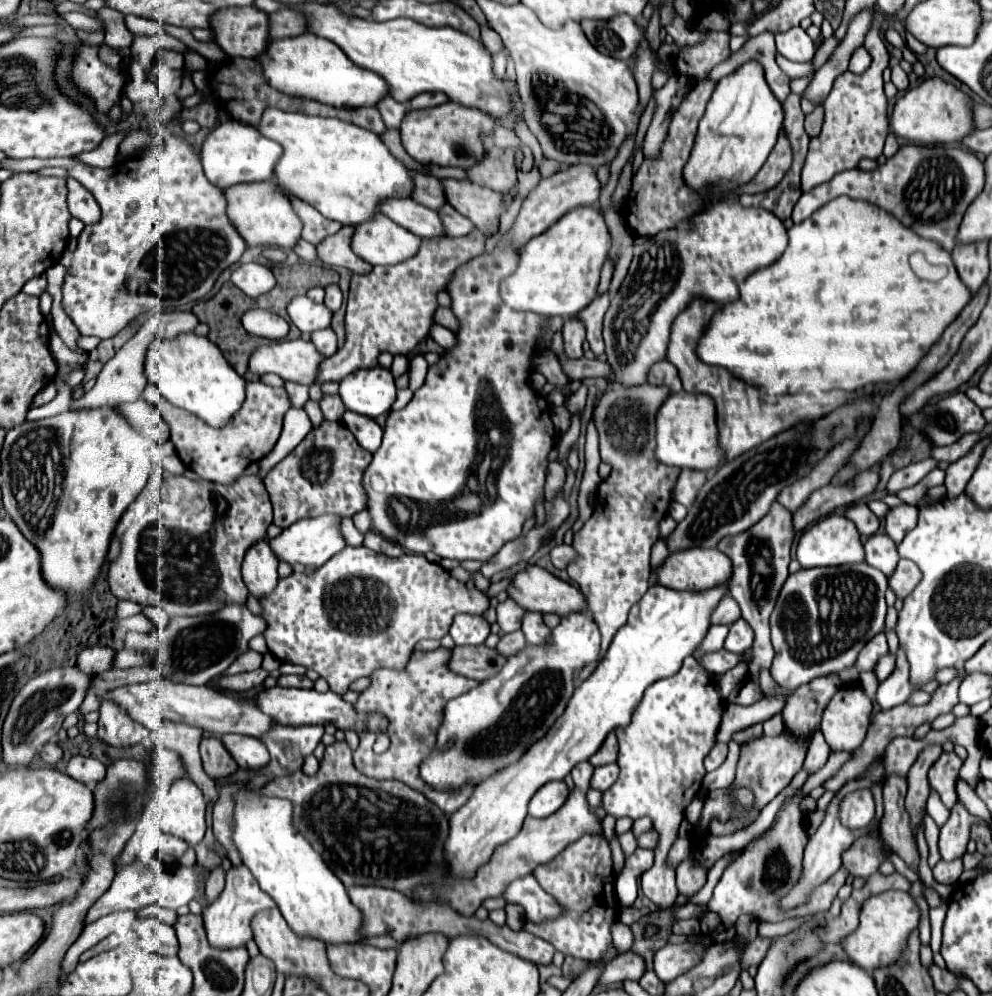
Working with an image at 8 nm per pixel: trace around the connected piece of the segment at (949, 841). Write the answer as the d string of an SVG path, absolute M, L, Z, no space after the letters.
M958 801L950 809L950 819L944 823L944 827L940 827L938 849L940 849L942 861L960 859L966 853L966 845L968 845L968 835L970 835L972 823L974 823L972 815Z

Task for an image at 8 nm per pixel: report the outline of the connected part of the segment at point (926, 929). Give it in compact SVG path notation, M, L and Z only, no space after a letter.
M916 899L920 903L920 909L922 909L922 921L920 921L920 941L922 945L928 945L930 943L930 923L928 923L928 907L922 905L920 899Z

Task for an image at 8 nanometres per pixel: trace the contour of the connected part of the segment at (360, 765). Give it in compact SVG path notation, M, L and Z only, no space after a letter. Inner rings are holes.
M438 647L436 651L430 651L430 653L414 651L408 661L408 667L404 671L380 669L372 675L372 685L360 693L360 697L356 701L356 709L366 711L366 713L382 711L390 721L388 735L390 735L392 743L386 753L376 755L372 751L374 733L360 735L360 745L354 751L354 765L360 773L364 773L366 777L372 777L372 779L404 781L408 787L424 793L430 801L434 801L446 815L452 815L466 803L466 799L470 797L474 787L468 787L468 789L464 787L460 793L448 795L448 793L432 791L428 785L424 785L424 781L418 775L418 765L432 751L432 747L436 743L436 729L442 723L442 711L444 711L446 701L458 697L460 693L464 693L466 689L472 689L476 685L476 681L452 673L446 667L448 657L450 657L450 649L444 649L444 647Z

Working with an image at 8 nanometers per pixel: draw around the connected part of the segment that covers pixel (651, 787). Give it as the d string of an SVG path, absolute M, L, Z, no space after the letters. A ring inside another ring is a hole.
M686 657L676 675L654 681L646 689L642 703L632 715L632 721L616 729L620 743L620 777L608 791L604 791L602 803L604 811L614 817L652 817L660 839L654 849L654 865L642 875L642 891L660 909L672 907L678 897L676 875L668 865L668 851L678 837L684 809L700 789L700 781L706 775L702 761L714 747L722 711L724 703L718 697L714 683L710 683L710 677L694 657Z

